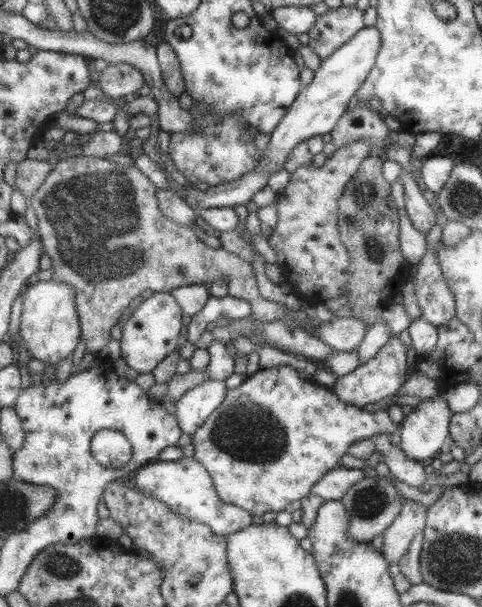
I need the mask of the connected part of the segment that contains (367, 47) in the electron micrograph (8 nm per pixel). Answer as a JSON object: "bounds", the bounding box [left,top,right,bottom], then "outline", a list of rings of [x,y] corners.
{"bounds":[258,26,379,172],"outline":[[[374,26],[363,27],[327,58],[320,59],[320,66],[315,70],[313,79],[298,91],[294,102],[270,134],[269,143],[265,150],[262,150],[258,165],[267,165],[269,172],[281,170],[287,154],[294,146],[313,136],[331,133],[341,115],[348,109],[349,100],[367,79],[368,72],[373,69],[379,45],[378,30]]]}

